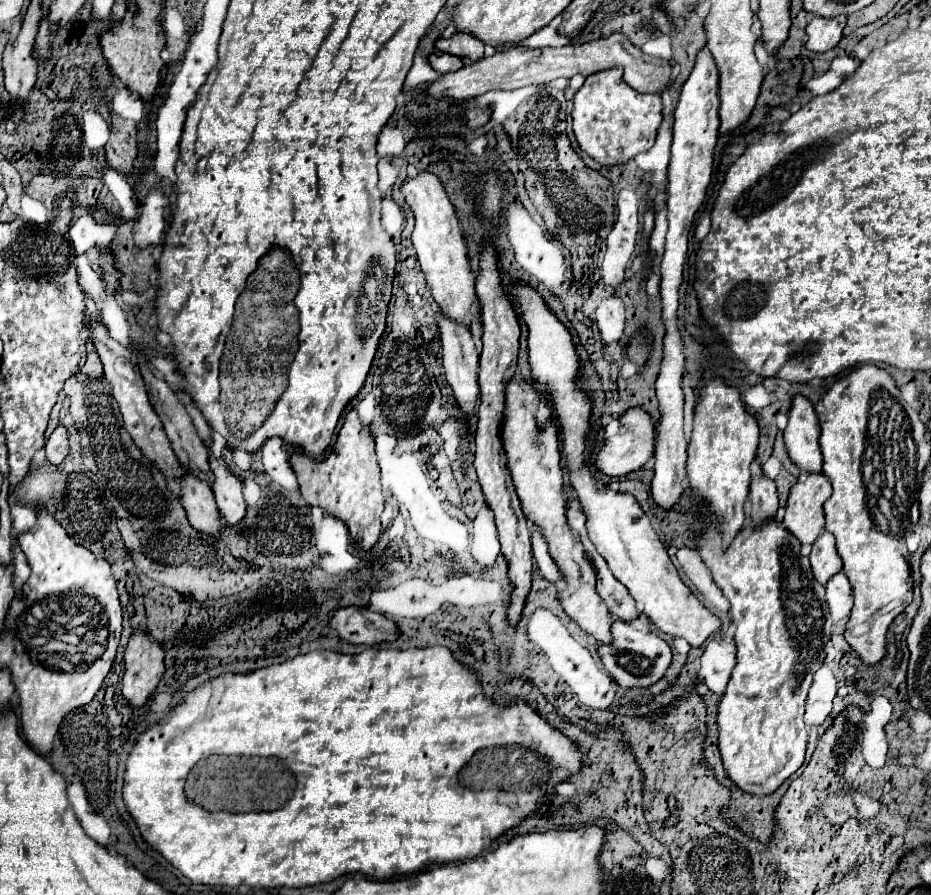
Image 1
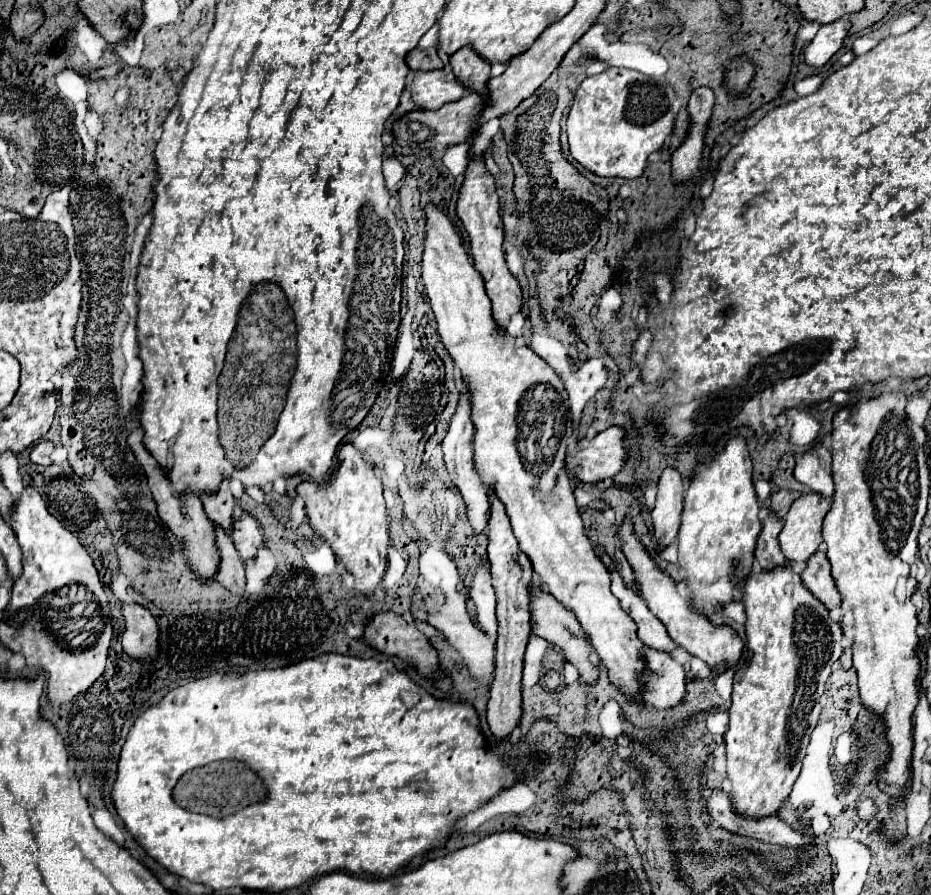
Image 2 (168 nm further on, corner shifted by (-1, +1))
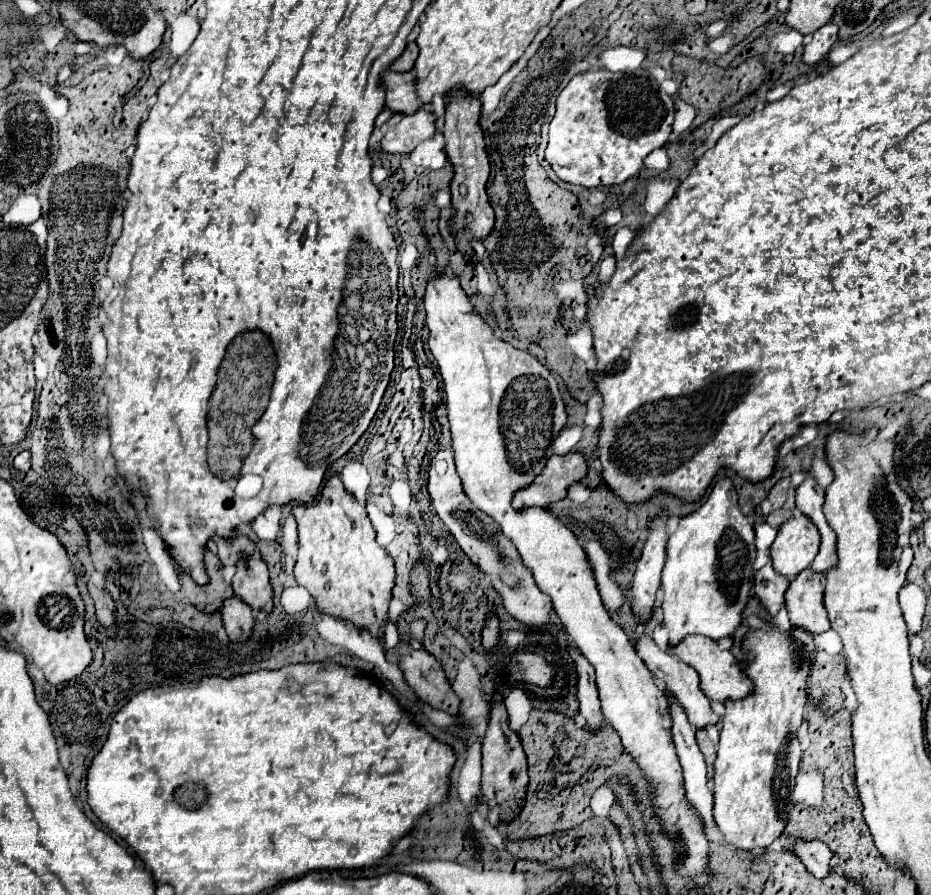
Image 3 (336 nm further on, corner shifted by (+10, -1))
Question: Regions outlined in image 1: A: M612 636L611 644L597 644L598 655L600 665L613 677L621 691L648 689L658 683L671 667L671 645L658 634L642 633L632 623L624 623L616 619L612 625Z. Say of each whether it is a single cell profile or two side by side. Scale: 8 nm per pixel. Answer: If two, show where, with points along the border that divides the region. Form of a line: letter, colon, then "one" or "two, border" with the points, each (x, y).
A: one

